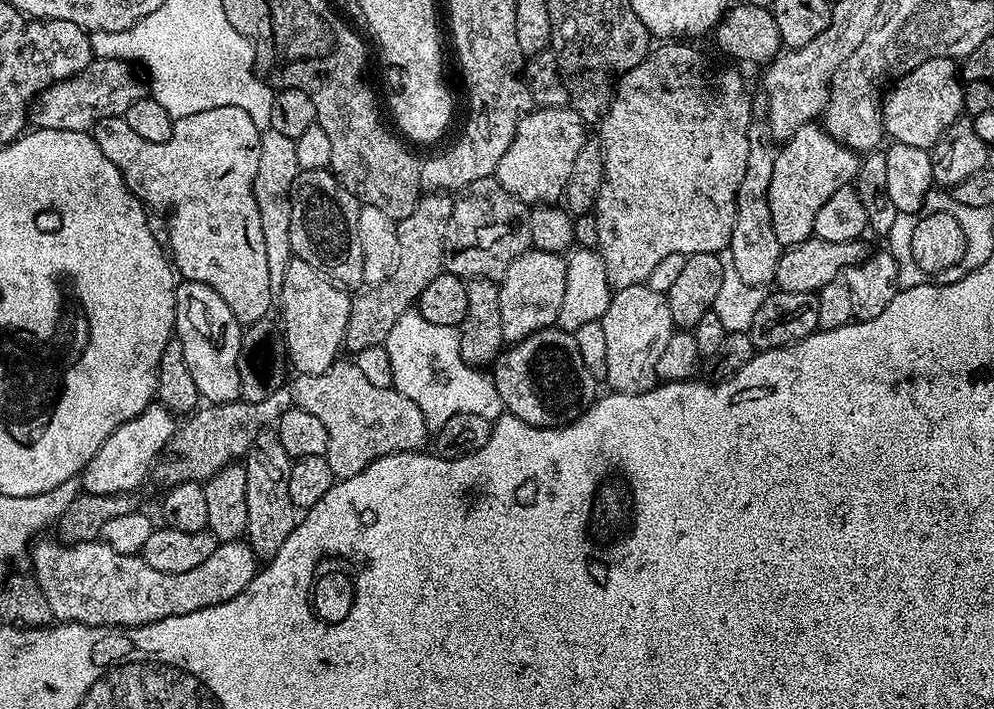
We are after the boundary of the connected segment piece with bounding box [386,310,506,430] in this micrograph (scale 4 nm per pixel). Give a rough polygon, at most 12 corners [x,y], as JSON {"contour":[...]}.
{"contour":[[419,311],[394,322],[392,387],[429,429],[454,414],[505,415],[456,328]]}

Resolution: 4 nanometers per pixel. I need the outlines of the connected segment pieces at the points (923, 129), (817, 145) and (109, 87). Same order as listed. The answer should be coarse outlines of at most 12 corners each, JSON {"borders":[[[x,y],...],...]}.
{"borders":[[[930,58],[882,96],[895,143],[931,149],[964,111],[958,64]],[[819,123],[783,141],[770,174],[781,246],[814,233],[861,157]],[[93,58],[31,105],[36,128],[88,132],[145,94],[129,61]]]}

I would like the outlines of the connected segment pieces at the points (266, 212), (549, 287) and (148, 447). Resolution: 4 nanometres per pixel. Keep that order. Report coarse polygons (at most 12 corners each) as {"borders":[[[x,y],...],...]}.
{"borders":[[[260,133],[254,202],[266,266],[280,289],[290,246],[296,141]],[[529,250],[499,281],[505,341],[556,324],[567,259]],[[153,402],[80,473],[90,494],[135,493],[178,427]]]}

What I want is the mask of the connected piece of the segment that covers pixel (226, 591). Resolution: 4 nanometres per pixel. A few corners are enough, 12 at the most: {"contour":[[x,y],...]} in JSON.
{"contour":[[37,539],[57,621],[137,628],[230,602],[256,577],[244,540],[186,574],[99,539]]}

